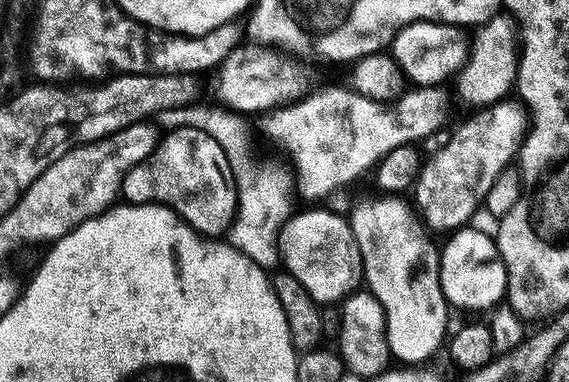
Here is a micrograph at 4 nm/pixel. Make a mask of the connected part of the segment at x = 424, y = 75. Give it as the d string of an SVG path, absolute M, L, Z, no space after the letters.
M419 20L402 30L392 39L390 55L399 66L409 85L431 88L443 85L443 80L455 77L468 61L470 36L461 25Z

